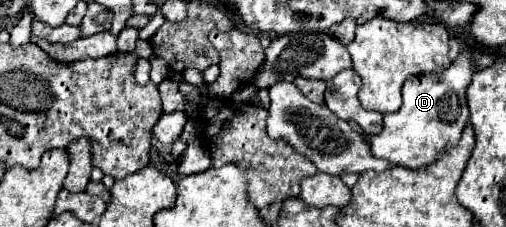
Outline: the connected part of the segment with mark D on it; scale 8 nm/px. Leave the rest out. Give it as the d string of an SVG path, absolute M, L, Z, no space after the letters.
M462 53L446 73L424 73L408 79L402 89L404 103L396 113L384 115L382 133L364 135L372 155L408 169L424 169L438 161L444 151L452 149L460 141L462 127L466 127L470 119L466 89L472 79L472 69L470 53Z

